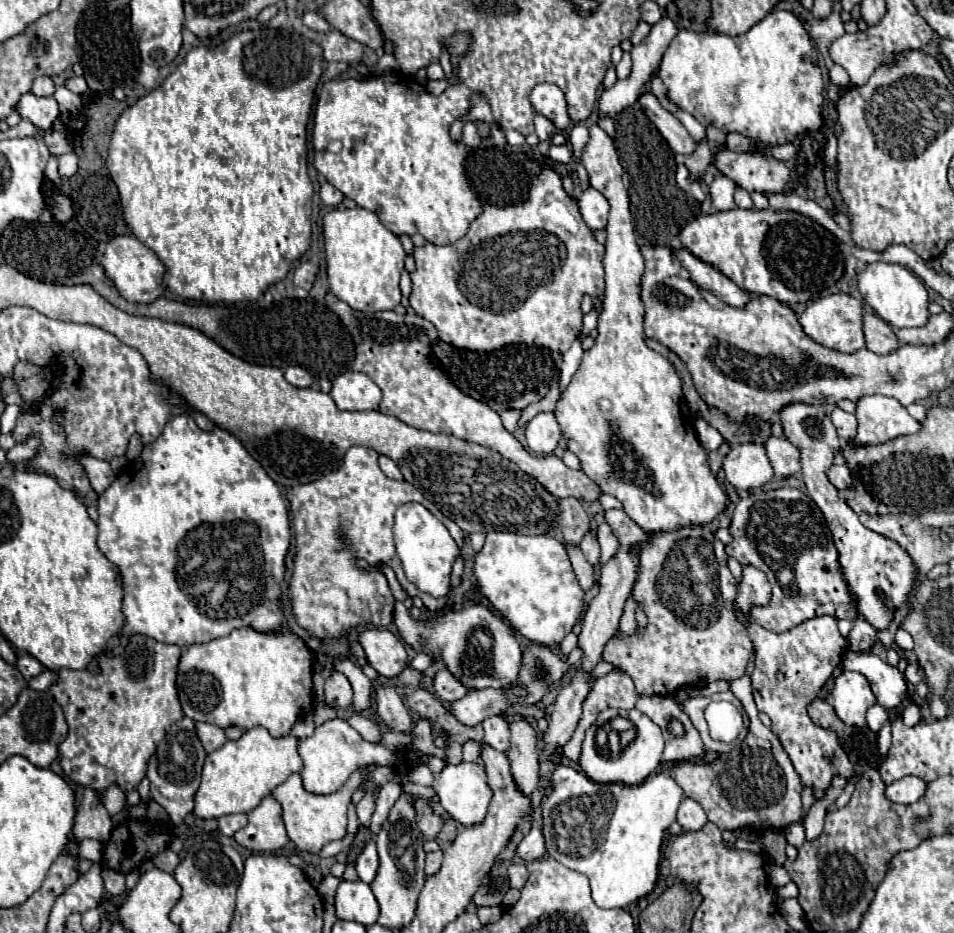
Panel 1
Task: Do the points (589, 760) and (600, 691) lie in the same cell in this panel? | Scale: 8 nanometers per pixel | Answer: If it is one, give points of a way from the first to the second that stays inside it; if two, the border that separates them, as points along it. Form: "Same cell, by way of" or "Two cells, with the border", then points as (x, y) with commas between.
Two cells, with the border (578, 761), (585, 732), (588, 727), (592, 726), (592, 723), (595, 722), (597, 716), (603, 710), (607, 708), (625, 710), (635, 708)

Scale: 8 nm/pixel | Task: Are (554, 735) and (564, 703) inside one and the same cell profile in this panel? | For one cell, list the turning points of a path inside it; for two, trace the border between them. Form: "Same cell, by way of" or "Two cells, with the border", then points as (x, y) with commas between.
Same cell, by way of (568, 719)

